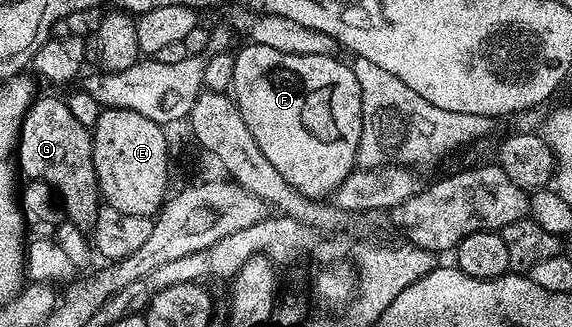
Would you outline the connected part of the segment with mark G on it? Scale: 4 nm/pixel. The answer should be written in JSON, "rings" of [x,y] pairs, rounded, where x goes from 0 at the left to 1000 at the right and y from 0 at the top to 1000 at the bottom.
{"rings":[[[82,291],[54,318],[33,398],[30,511],[49,550],[68,547],[91,572],[110,627],[115,679],[140,700],[164,697],[177,599],[159,477],[159,401],[128,358],[115,300]]]}

